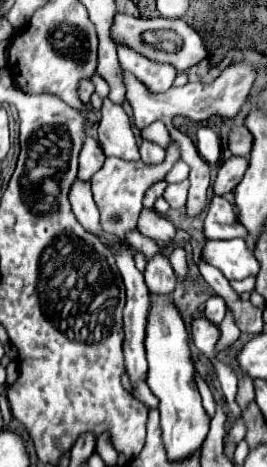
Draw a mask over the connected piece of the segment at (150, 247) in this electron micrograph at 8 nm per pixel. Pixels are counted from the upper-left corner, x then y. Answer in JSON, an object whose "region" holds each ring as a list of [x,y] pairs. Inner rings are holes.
{"region":[[[137,229],[128,232],[125,238],[132,249],[141,251],[145,255],[146,261],[150,260],[152,256],[162,253],[154,240],[142,235]]]}

